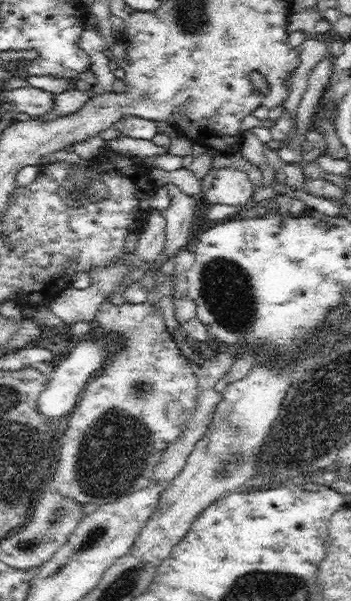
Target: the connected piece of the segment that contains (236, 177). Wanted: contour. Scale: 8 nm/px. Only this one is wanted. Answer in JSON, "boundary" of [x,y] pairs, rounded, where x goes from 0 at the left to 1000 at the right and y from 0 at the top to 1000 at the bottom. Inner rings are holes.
{"boundary":[[[670,276],[601,281],[570,298],[575,331],[610,341],[695,341],[721,323],[721,303]]]}

